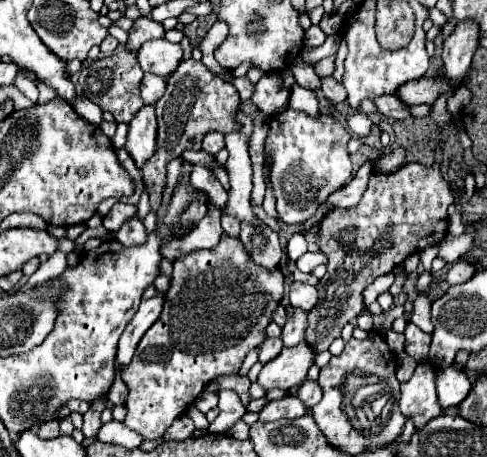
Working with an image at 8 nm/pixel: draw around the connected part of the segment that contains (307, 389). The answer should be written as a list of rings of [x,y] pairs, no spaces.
[[[306,380],[300,388],[298,388],[298,394],[296,394],[308,408],[316,406],[316,402],[322,398],[322,388],[318,382],[312,382],[312,380]]]

